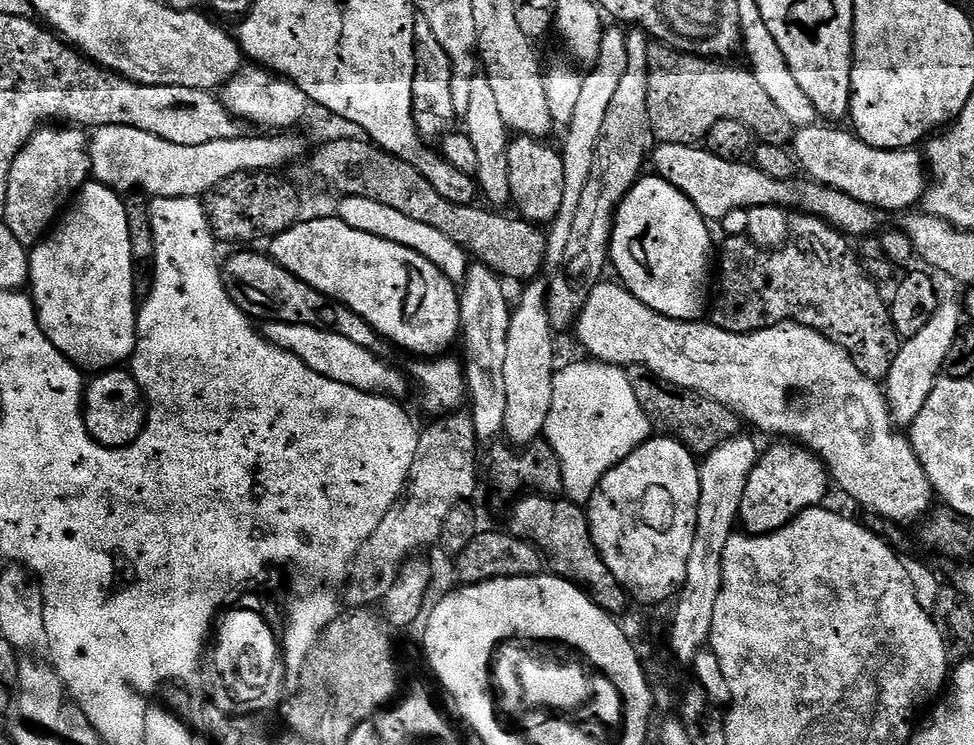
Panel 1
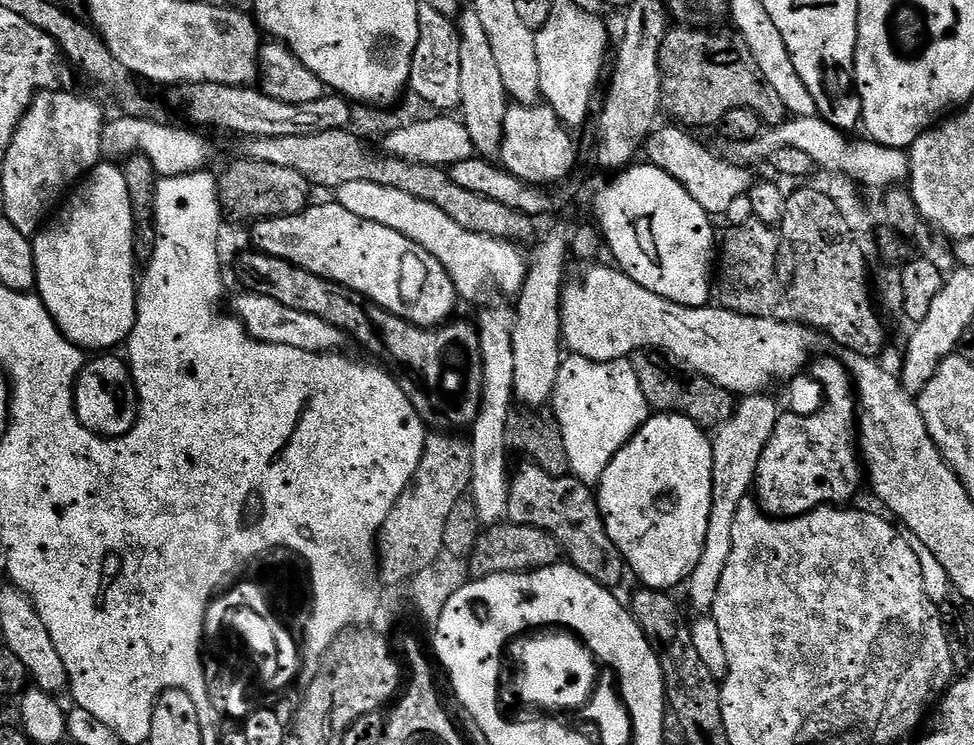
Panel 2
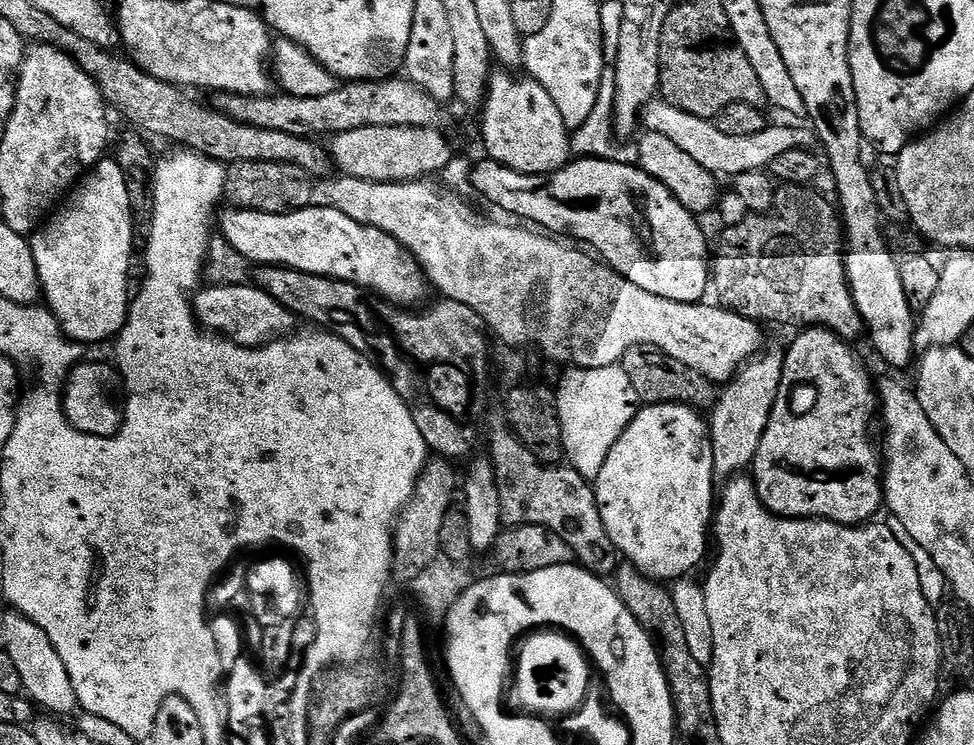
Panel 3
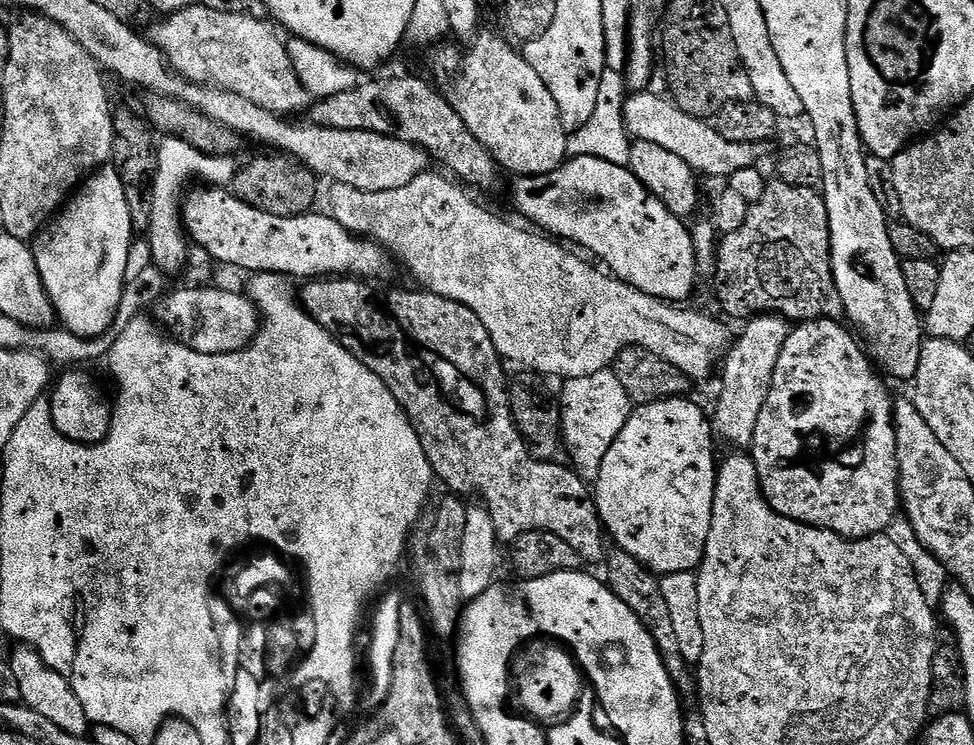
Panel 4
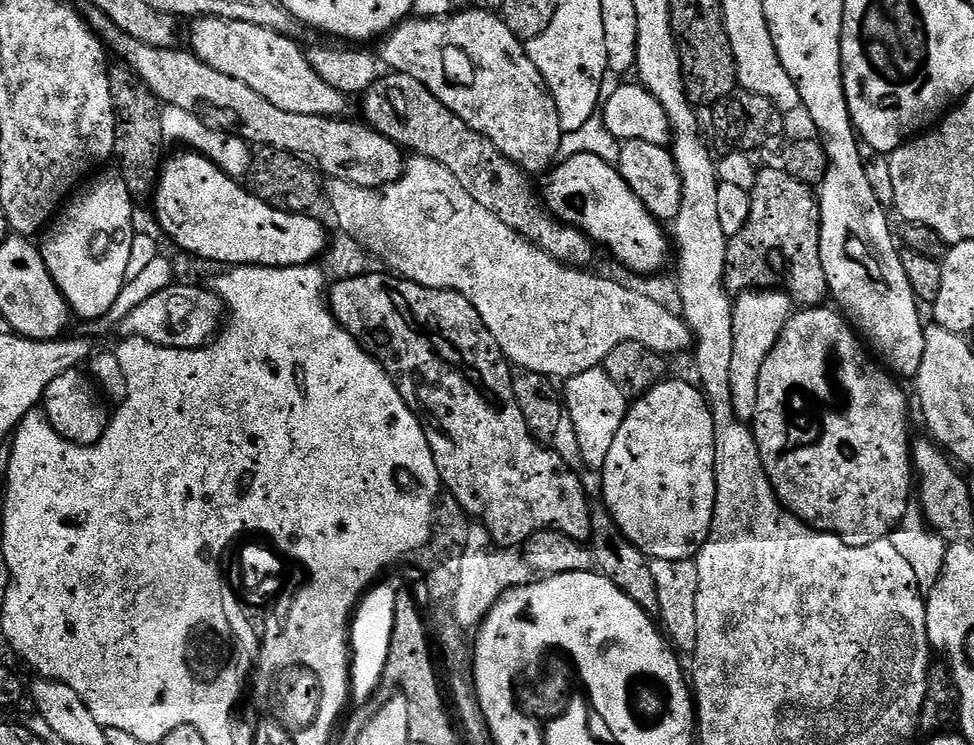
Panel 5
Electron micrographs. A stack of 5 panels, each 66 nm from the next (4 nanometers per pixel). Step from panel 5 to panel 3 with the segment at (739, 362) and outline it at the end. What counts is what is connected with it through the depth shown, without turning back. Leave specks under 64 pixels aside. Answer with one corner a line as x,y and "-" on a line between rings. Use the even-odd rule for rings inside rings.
779,351
764,355
759,355
741,367
731,383
725,387
729,388
721,394
720,401
712,412
710,435
717,481
742,471
747,464
749,467
755,461
768,420
778,403
776,395
782,389
784,360

